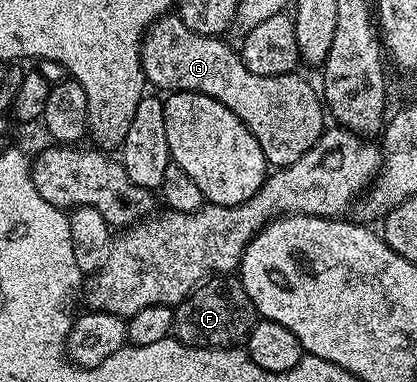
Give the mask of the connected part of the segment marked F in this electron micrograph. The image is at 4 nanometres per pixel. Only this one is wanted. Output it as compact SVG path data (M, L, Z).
M235 275L208 277L185 300L174 306L174 310L173 335L192 349L230 349L242 346L257 320L255 305L249 299L243 282Z

